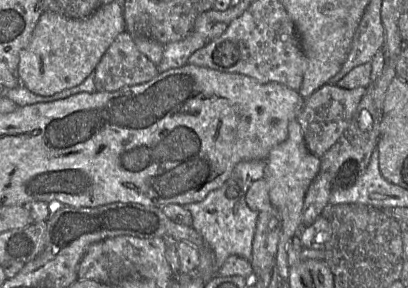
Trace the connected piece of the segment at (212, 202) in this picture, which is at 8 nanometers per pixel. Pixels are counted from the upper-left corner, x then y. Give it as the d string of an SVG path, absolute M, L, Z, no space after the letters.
M266 160L241 161L235 166L230 178L219 189L211 191L203 201L181 205L191 213L192 227L214 251L217 268L231 255L251 262L259 213L248 207L245 195L253 182L264 178L265 168Z

